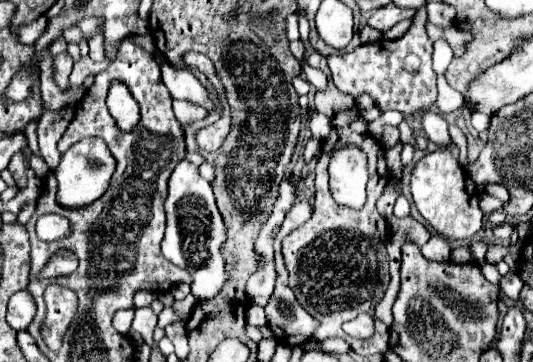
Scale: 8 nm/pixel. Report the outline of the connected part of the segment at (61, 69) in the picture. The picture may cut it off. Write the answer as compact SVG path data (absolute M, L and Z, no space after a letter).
M68 52L54 56L54 64L52 64L52 68L54 68L54 82L56 82L56 86L58 86L62 92L66 92L68 86L70 86L68 76L70 76L70 72L72 72L72 64L74 64L74 62L72 62L72 58L68 56Z

